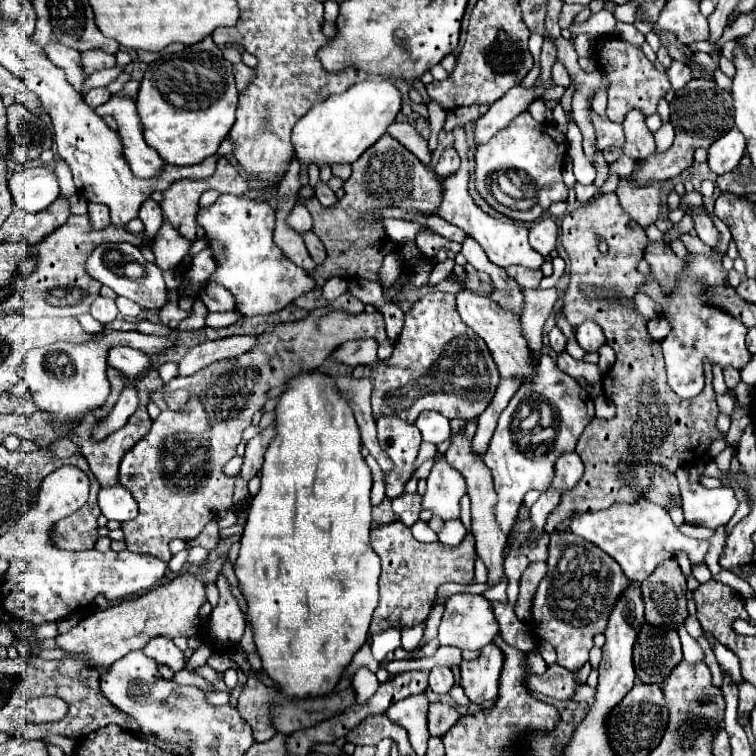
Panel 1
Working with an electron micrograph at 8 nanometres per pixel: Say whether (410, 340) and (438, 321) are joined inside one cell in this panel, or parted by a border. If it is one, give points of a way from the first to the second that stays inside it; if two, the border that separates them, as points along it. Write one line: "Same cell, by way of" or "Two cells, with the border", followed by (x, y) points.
Same cell, by way of (424, 333)

